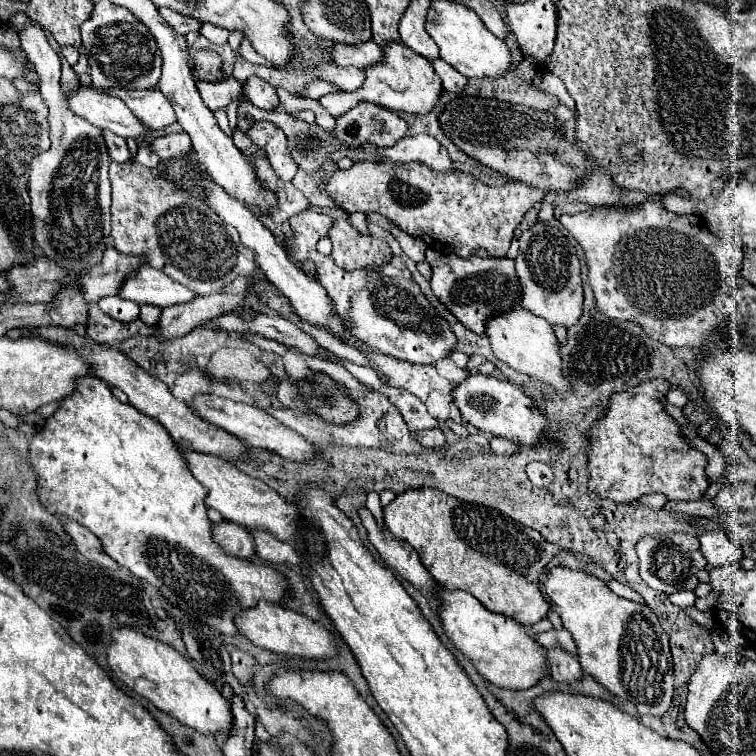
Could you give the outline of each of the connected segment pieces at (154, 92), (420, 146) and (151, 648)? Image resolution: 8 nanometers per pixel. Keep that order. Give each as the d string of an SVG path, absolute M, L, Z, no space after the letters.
M118 87L114 91L102 91L102 93L122 99L152 129L164 129L166 125L176 121L172 103L160 93L158 87L154 87L154 89L122 89L122 87Z
M420 133L414 137L404 137L394 147L388 147L388 149L378 149L370 143L364 143L362 149L372 151L372 153L376 151L382 161L394 161L394 163L418 161L418 163L430 165L434 171L450 171L452 169L452 161L448 157L446 147L426 133Z
M122 627L112 631L112 641L106 649L106 655L110 669L120 681L124 681L124 685L128 685L138 695L146 697L170 717L178 719L182 725L188 725L204 735L232 733L234 715L230 709L230 701L226 701L222 693L170 645L150 639L134 629Z

